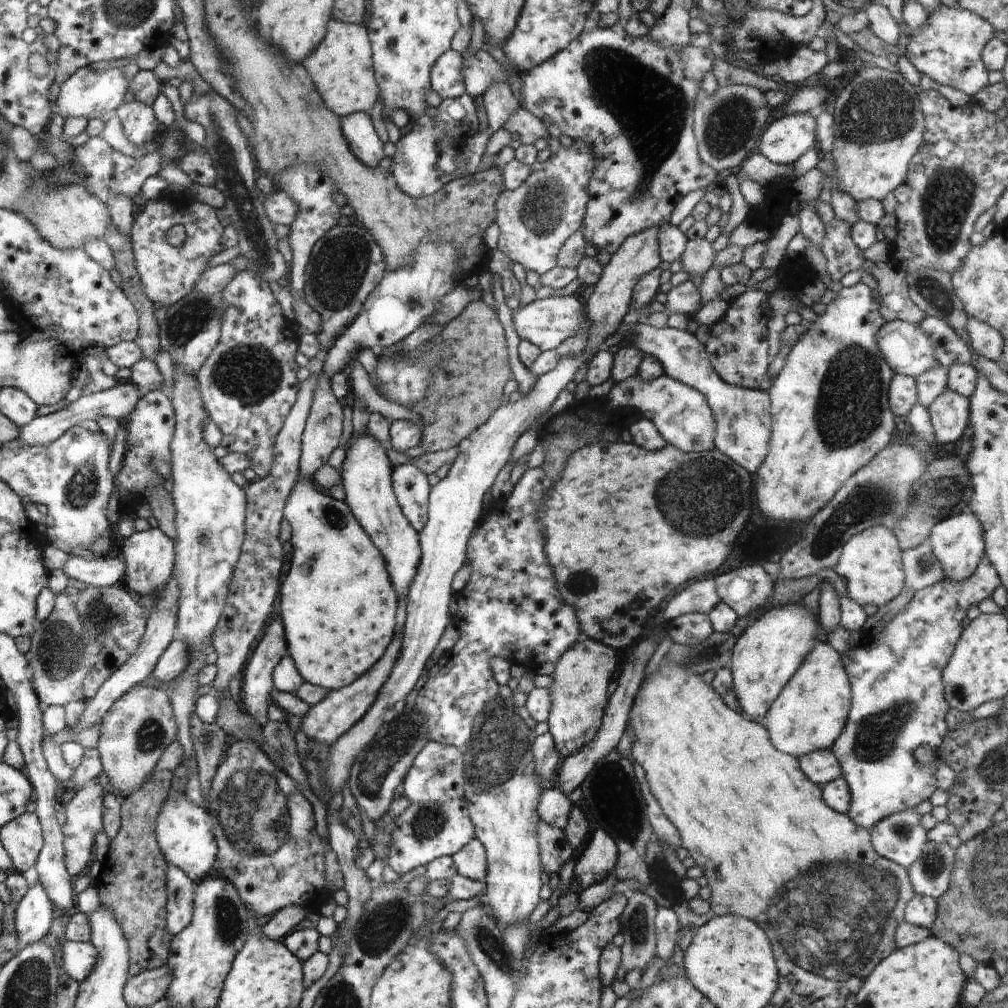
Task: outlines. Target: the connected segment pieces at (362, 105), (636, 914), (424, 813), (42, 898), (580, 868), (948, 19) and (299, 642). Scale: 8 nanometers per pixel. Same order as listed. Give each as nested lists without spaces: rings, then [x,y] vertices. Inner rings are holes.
[[[331,18],[322,42],[302,64],[309,71],[325,105],[334,114],[341,118],[360,111],[370,114],[378,100],[379,88],[373,71],[372,44],[364,24],[345,23]]]
[[[635,891],[627,899],[620,915],[621,929],[625,941],[621,949],[621,965],[624,970],[648,966],[656,955],[655,914],[657,904],[646,894]]]
[[[461,798],[441,803],[410,803],[395,820],[393,841],[386,863],[396,874],[404,875],[417,866],[424,866],[441,856],[452,856],[464,848],[475,837],[475,826],[471,821],[466,801]]]
[[[38,883],[27,890],[14,913],[17,950],[38,943],[52,924],[52,899]]]
[[[597,828],[595,832],[590,833],[588,841],[588,847],[574,867],[579,890],[598,884],[618,866],[616,842],[607,831]]]
[[[938,5],[928,14],[926,24],[914,29],[909,35],[906,57],[921,74],[972,97],[988,85],[988,70],[982,62],[981,52],[984,45],[994,37],[994,31],[995,28],[987,20],[968,9]]]
[[[300,479],[296,481],[294,488],[290,491],[283,508],[283,518],[291,524],[291,543],[293,544],[293,553],[291,555],[292,564],[286,580],[279,586],[280,589],[280,616],[284,625],[285,637],[287,642],[287,654],[294,661],[296,670],[302,675],[302,678],[313,685],[321,686],[329,691],[338,690],[352,684],[358,677],[368,672],[373,664],[376,664],[382,658],[388,645],[392,642],[394,628],[396,628],[396,608],[398,596],[390,575],[386,570],[385,558],[376,548],[373,539],[369,533],[357,521],[350,506],[344,501],[334,499],[321,488],[316,486],[313,479]]]

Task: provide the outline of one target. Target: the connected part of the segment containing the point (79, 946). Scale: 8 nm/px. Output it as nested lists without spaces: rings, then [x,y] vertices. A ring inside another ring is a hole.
[[[64,941],[62,973],[66,973],[76,982],[81,983],[92,974],[97,967],[97,947],[90,941]]]

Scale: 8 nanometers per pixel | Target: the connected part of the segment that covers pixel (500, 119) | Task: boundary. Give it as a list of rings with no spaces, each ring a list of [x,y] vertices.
[[[494,81],[490,84],[482,95],[482,102],[492,132],[503,128],[506,119],[510,118],[510,115],[520,107],[506,81]]]

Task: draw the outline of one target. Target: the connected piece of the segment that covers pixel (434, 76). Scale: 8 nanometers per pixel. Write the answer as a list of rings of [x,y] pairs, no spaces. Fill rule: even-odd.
[[[451,48],[443,52],[431,70],[431,89],[444,99],[457,99],[465,93],[462,54]]]

